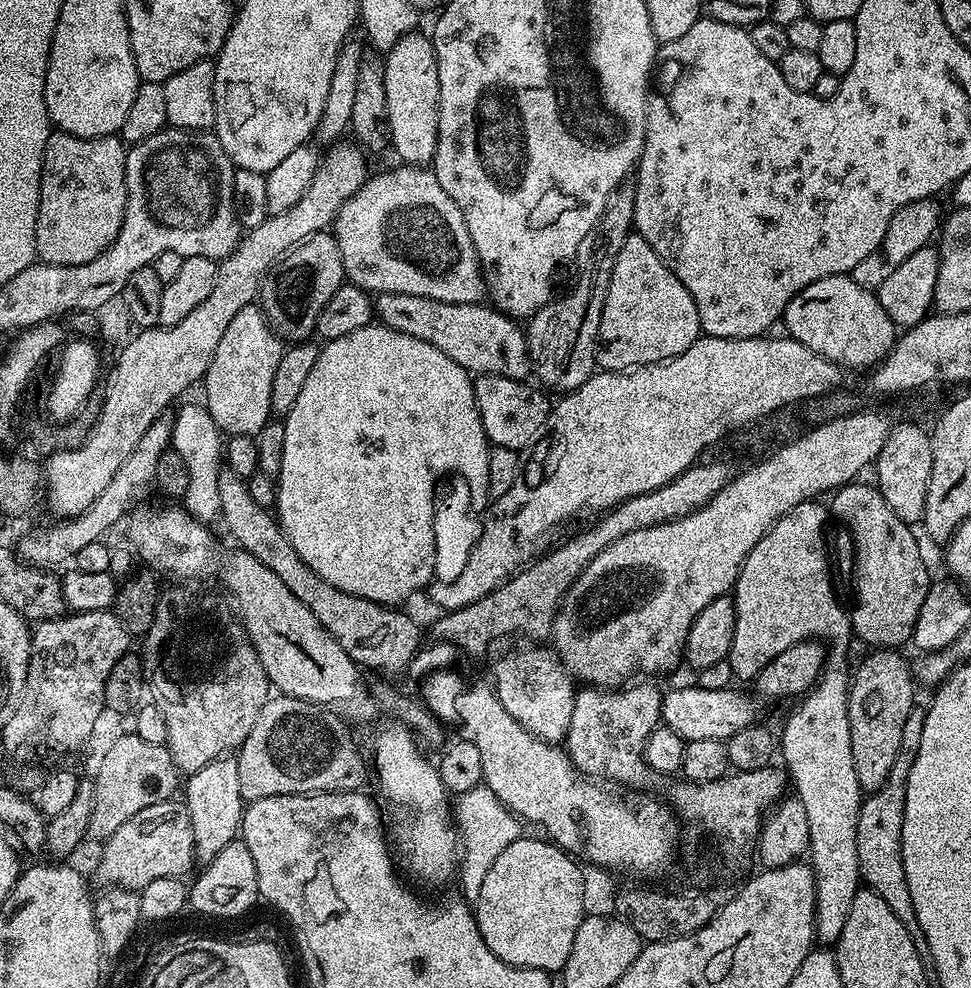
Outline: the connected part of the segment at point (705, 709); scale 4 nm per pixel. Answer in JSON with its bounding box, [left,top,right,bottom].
[660,686,758,742]

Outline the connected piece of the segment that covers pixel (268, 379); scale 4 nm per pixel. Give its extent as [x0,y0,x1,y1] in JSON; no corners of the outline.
[202,303,285,438]

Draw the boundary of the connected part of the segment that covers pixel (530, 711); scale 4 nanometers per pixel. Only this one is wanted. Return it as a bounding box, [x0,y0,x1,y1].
[494,642,577,745]

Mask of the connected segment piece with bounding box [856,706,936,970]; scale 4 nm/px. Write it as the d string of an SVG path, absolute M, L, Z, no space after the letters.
M914 706L910 710L910 718L906 718L906 726L902 726L902 742L898 750L898 758L894 758L894 766L890 766L890 774L877 792L863 797L858 814L858 866L861 881L871 891L877 892L898 914L902 926L906 926L906 934L910 934L910 942L914 942L914 950L922 958L924 967L935 969L936 963L930 954L930 942L926 942L926 934L922 926L918 926L918 918L914 914L914 902L910 898L910 886L906 886L906 870L902 858L902 822L906 810L906 782L910 778L910 766L914 766L914 758L918 754L918 746L922 742L922 726L925 709Z

